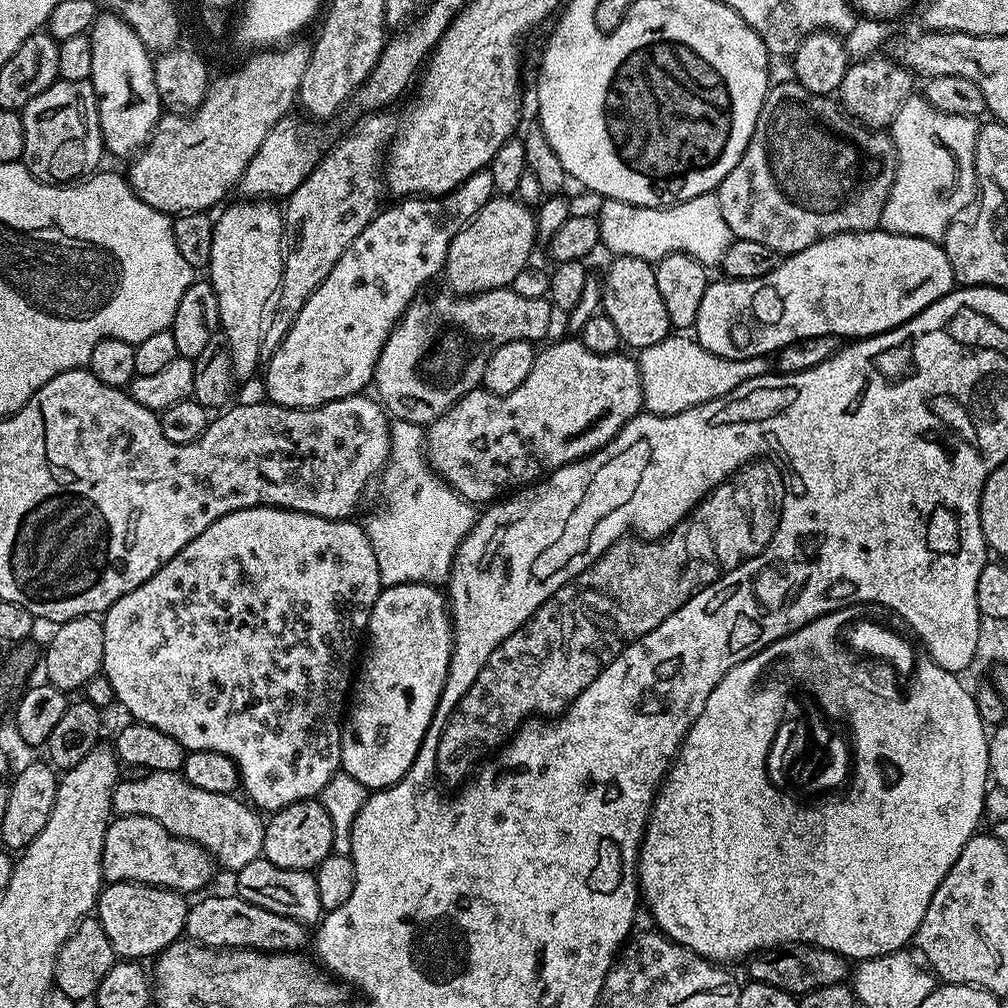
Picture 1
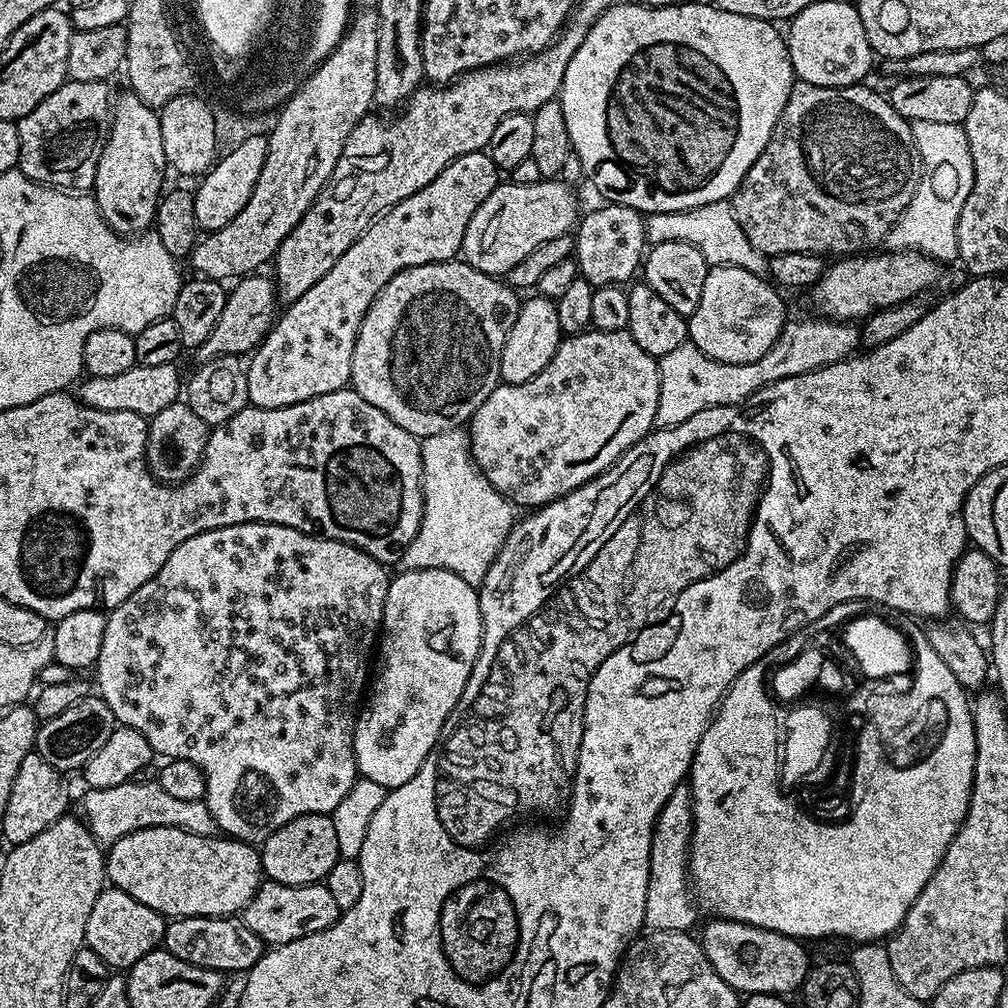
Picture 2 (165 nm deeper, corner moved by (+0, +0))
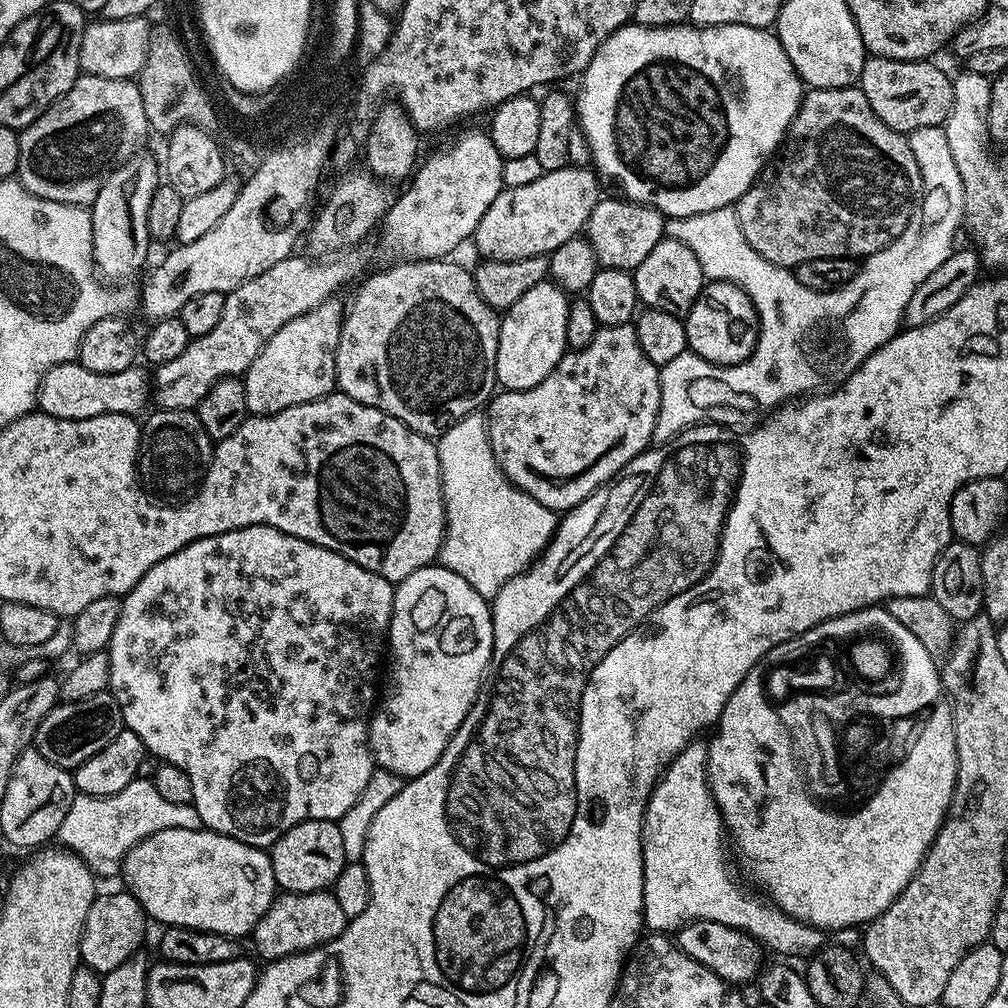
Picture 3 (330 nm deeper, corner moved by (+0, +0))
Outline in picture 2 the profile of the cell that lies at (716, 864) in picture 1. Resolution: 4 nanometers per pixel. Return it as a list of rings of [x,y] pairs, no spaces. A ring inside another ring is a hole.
[[[872,600],[842,602],[813,624],[801,628],[793,636],[787,636],[781,644],[771,648],[762,658],[758,658],[758,662],[742,670],[742,674],[738,674],[735,682],[728,687],[728,692],[720,701],[715,716],[708,723],[708,729],[702,734],[702,742],[698,742],[698,750],[694,754],[690,769],[692,842],[688,846],[688,874],[691,891],[703,911],[705,908],[706,911],[712,912],[708,914],[722,920],[733,920],[755,928],[765,928],[783,936],[795,936],[801,942],[816,940],[819,936],[841,936],[844,940],[852,940],[851,942],[880,942],[899,928],[910,906],[914,906],[914,898],[922,894],[922,886],[926,886],[934,870],[938,870],[950,842],[956,837],[956,832],[964,821],[970,802],[976,753],[969,693],[947,669],[942,658],[935,653],[934,647],[927,640],[925,629],[921,626],[919,628],[916,624],[919,623],[907,612],[899,612],[896,608],[885,604],[875,604]],[[868,608],[872,608],[872,612],[877,612],[878,618],[891,620],[893,626],[902,630],[900,644],[892,650],[892,660],[888,660],[888,678],[906,678],[906,688],[894,692],[892,698],[886,696],[886,698],[871,700],[873,690],[871,681],[867,678],[872,664],[886,662],[886,654],[882,652],[884,640],[882,640],[882,646],[872,650],[860,650],[858,646],[846,644],[848,624],[858,619],[858,614],[852,614],[852,612],[868,612]],[[926,709],[942,711],[945,720],[942,743],[932,752],[927,753],[928,758],[924,759],[919,766],[912,767],[911,770],[898,770],[892,764],[892,756],[898,752],[904,752],[906,744],[912,738],[918,738],[918,734],[910,734],[908,728],[914,726],[914,712],[923,714]],[[868,716],[872,719],[873,726],[880,732],[868,732],[872,728]],[[869,790],[872,793],[888,792],[888,812],[874,810],[867,806],[866,802],[862,802],[862,794],[868,793]],[[788,796],[800,796],[800,808],[795,808],[788,801]]]

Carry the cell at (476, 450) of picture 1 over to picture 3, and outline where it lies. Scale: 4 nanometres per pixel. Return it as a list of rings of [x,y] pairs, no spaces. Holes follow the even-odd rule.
[[[629,322],[601,326],[590,346],[580,352],[565,351],[558,366],[538,386],[525,392],[504,390],[493,395],[486,419],[496,460],[508,479],[542,506],[563,514],[581,504],[601,484],[621,475],[630,461],[652,443],[659,409],[660,368],[646,358],[635,323]]]

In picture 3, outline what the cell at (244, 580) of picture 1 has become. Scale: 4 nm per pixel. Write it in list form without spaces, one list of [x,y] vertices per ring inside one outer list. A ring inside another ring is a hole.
[[[255,524],[249,528],[230,530],[226,534],[207,536],[201,540],[195,540],[193,544],[187,544],[182,550],[170,554],[170,558],[166,558],[153,566],[153,568],[126,593],[120,605],[118,626],[114,626],[112,640],[109,642],[106,649],[108,661],[110,662],[110,691],[122,710],[125,729],[134,734],[138,734],[138,738],[144,743],[145,749],[147,749],[151,755],[153,752],[158,758],[157,761],[178,766],[178,770],[182,770],[186,774],[186,778],[190,778],[192,790],[191,805],[198,810],[200,821],[207,828],[207,831],[219,832],[220,835],[229,836],[243,844],[249,844],[255,848],[268,850],[271,849],[273,842],[275,842],[283,832],[290,830],[296,824],[301,824],[307,820],[335,820],[338,822],[342,818],[342,814],[346,814],[346,810],[350,810],[350,806],[354,806],[354,802],[358,802],[362,790],[366,790],[366,784],[370,782],[374,771],[374,757],[372,755],[372,745],[368,743],[368,732],[370,729],[370,717],[378,704],[376,679],[380,676],[380,655],[382,655],[383,652],[385,655],[388,627],[392,621],[393,591],[394,585],[386,578],[382,578],[378,574],[374,574],[370,570],[366,570],[362,566],[350,562],[350,558],[346,558],[334,550],[323,548],[317,544],[311,544],[302,538],[291,536],[277,528],[271,528],[268,524]]]

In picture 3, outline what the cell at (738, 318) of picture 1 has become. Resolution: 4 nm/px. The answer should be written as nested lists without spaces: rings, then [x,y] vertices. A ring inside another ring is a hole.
[[[705,283],[692,309],[683,317],[688,347],[715,364],[740,364],[752,355],[758,335],[753,297],[736,284]]]

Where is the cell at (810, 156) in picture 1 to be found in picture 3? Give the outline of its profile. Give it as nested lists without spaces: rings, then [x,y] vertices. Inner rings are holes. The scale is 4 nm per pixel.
[[[859,87],[851,88],[814,88],[805,95],[803,103],[795,119],[792,120],[791,127],[788,128],[787,137],[779,149],[778,155],[771,162],[764,165],[763,172],[756,177],[756,181],[740,196],[734,207],[738,226],[742,226],[742,234],[754,250],[762,258],[774,262],[777,269],[792,270],[797,264],[810,262],[818,258],[838,258],[839,256],[850,256],[853,258],[867,258],[878,250],[890,246],[906,230],[906,226],[917,215],[920,201],[925,193],[924,176],[920,173],[918,158],[914,158],[914,150],[910,150],[910,142],[907,135],[896,132],[874,110],[870,110],[870,102],[866,102],[866,94],[861,92]]]

